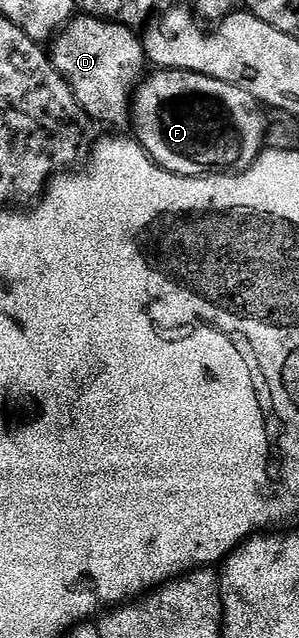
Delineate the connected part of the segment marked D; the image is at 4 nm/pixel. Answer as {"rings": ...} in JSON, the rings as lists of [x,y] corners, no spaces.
{"rings":[[[75,16],[72,17],[71,21],[55,35],[53,45],[55,45],[55,47],[50,47],[49,50],[51,63],[55,65],[55,71],[58,72],[59,75],[68,82],[68,84],[70,84],[71,91],[77,100],[77,104],[81,104],[81,108],[86,112],[86,114],[89,115],[89,117],[91,117],[96,123],[108,122],[111,126],[123,126],[127,122],[128,125],[129,119],[133,114],[133,95],[141,79],[144,77],[145,69],[143,70],[143,66],[146,67],[148,65],[147,53],[143,50],[142,37],[140,37],[140,35],[136,33],[132,27],[123,26],[120,22],[107,22],[103,18],[92,18],[90,16]]]}

